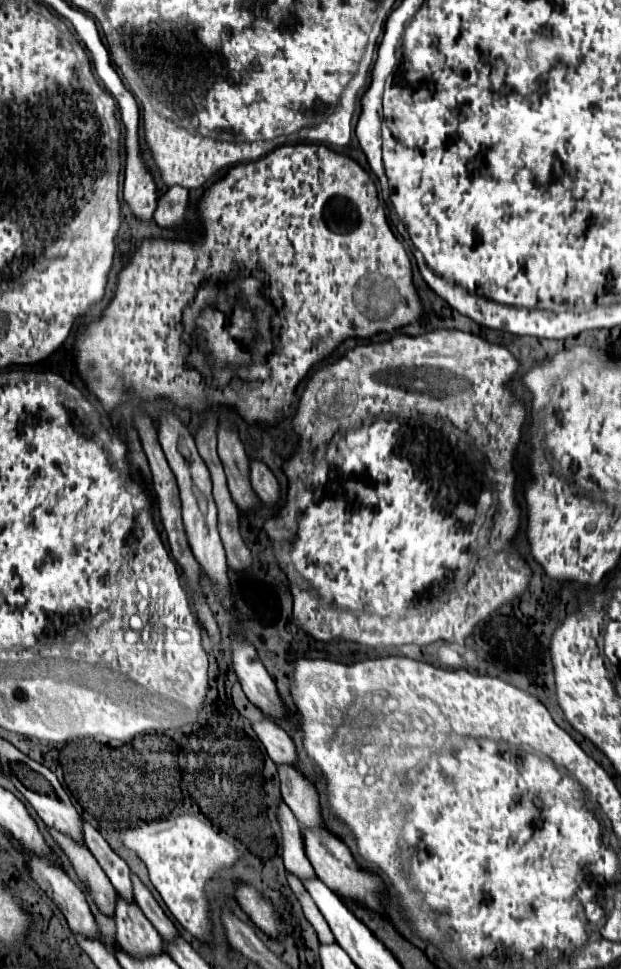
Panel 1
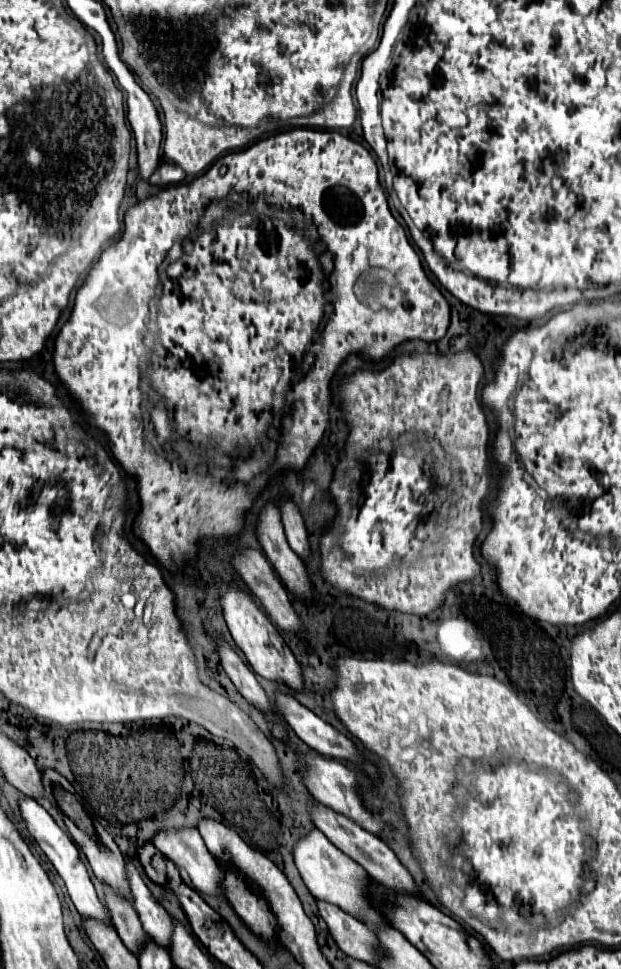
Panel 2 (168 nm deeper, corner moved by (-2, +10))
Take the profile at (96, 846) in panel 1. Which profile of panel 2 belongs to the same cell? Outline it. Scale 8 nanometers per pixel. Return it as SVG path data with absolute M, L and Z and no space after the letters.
M126 859L128 869L128 881L134 897L134 909L140 915L140 921L144 925L144 931L170 953L170 941L172 941L172 917L168 911L152 897L148 887L144 885L140 873L136 867Z

